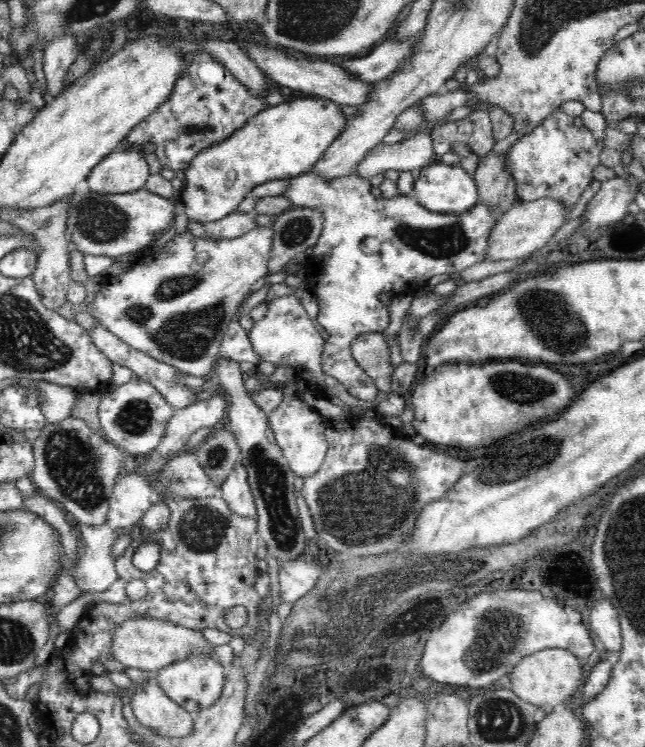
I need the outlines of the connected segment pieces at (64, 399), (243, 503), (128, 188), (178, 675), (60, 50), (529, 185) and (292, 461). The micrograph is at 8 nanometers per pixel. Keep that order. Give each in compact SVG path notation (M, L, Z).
M37 381L41 395L36 395L47 425L56 426L71 416L71 409L80 393L72 386Z
M240 460L236 462L232 472L229 472L228 478L221 485L221 497L228 503L228 507L234 513L257 518L257 508L255 498L251 492L248 473Z
M123 148L112 151L87 176L89 190L100 194L124 194L144 187L150 176L146 155Z
M192 654L190 658L172 662L157 672L156 679L164 694L193 716L217 702L225 685L222 665L209 654Z
M76 34L56 36L43 50L42 66L50 99L60 95L68 87L66 74L79 53L76 39Z
M556 108L540 126L524 135L510 150L504 152L508 169L516 181L515 194L518 202L532 202L539 198L550 197L562 202L570 212L582 192L592 182L592 170L601 164L600 154L606 147L605 142L599 142L582 119L570 116Z
M294 388L284 390L284 400L280 406L268 416L270 427L278 444L282 447L283 455L296 476L306 478L316 474L324 462L328 443L325 437L325 419L315 409L308 406Z

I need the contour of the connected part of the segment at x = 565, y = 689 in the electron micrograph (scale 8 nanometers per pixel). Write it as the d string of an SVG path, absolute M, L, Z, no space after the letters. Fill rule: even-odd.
M560 648L546 649L526 656L508 674L510 689L524 702L541 707L550 704L555 708L572 702L574 692L582 687L582 676L584 667L580 666L580 659L570 651Z

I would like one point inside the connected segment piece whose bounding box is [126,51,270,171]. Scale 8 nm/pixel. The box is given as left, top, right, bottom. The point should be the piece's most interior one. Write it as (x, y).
(208, 104)

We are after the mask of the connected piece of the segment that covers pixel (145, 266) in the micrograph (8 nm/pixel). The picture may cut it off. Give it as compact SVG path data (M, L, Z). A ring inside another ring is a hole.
M256 227L242 234L238 238L198 238L190 234L188 230L182 234L176 234L172 240L166 242L166 245L156 254L141 255L138 262L130 270L118 274L117 276L105 276L102 281L100 291L96 294L93 302L87 306L87 310L98 323L104 325L110 333L116 334L123 342L126 342L132 349L150 354L152 358L159 362L169 364L180 373L204 377L214 368L218 360L219 349L231 324L233 316L242 306L246 296L250 294L249 289L260 278L268 275L268 260L270 260L270 250L272 250L272 236L274 236L274 227Z

